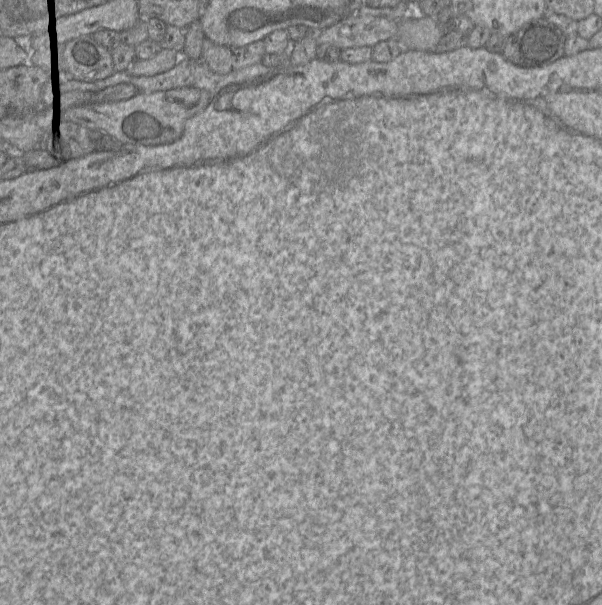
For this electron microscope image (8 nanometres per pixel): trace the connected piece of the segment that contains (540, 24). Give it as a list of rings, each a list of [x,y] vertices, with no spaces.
[[[544,17],[507,37],[502,56],[519,67],[546,66],[565,56],[567,36]]]

